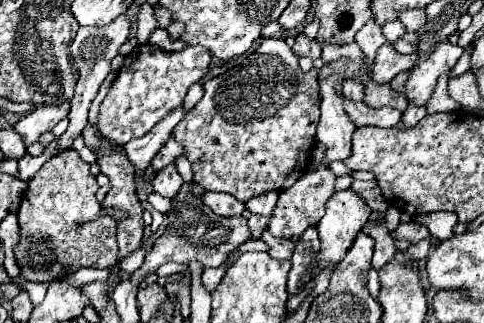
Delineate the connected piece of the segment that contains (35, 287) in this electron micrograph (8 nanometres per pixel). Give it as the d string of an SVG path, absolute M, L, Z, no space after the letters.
M18 275L18 277L16 277L16 281L18 281L19 284L28 292L33 306L37 306L41 303L40 300L44 299L47 289L50 285L50 282L32 283L32 282L26 281L26 279L22 277L22 275Z

